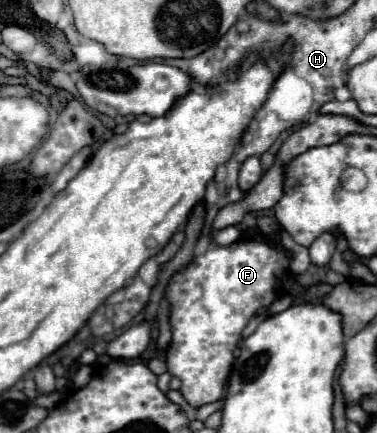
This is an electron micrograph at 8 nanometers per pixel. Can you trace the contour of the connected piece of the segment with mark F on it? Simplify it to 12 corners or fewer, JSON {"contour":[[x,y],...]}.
{"contour":[[212,243],[168,285],[168,371],[224,395],[242,329],[288,257]]}

